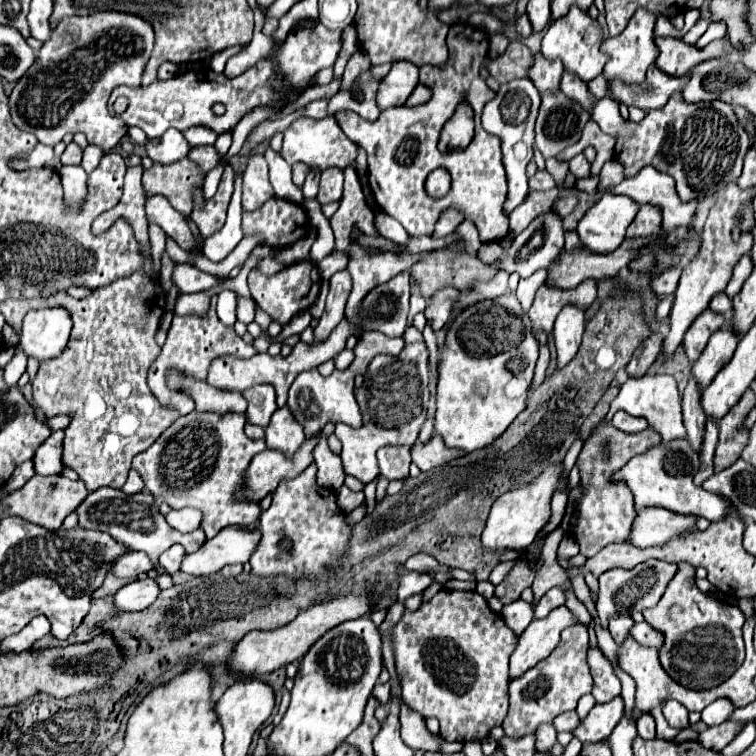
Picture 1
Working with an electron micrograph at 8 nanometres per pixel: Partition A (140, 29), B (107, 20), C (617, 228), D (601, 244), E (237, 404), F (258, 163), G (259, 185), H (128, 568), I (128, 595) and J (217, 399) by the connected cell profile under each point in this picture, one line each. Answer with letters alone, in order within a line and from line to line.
A B
C D
E J
F G
H
I

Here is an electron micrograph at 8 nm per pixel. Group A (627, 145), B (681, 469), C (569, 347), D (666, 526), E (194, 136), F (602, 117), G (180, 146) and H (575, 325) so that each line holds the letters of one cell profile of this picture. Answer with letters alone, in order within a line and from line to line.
A F
B
C H
D
E
G

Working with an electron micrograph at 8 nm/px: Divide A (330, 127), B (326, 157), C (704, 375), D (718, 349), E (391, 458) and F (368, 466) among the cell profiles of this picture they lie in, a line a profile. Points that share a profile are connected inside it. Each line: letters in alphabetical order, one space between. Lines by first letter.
A B
C D
E
F

